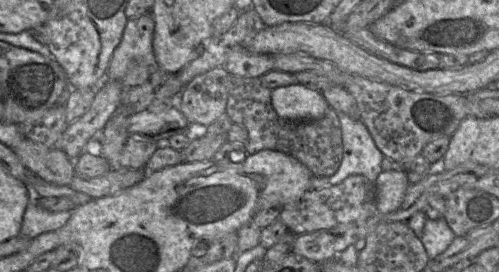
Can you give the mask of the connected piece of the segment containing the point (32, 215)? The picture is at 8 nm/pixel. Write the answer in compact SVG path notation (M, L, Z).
M27 187L29 202L23 216L20 236L33 239L34 237L63 227L70 219L70 211L52 212L38 205L41 198L32 187Z

